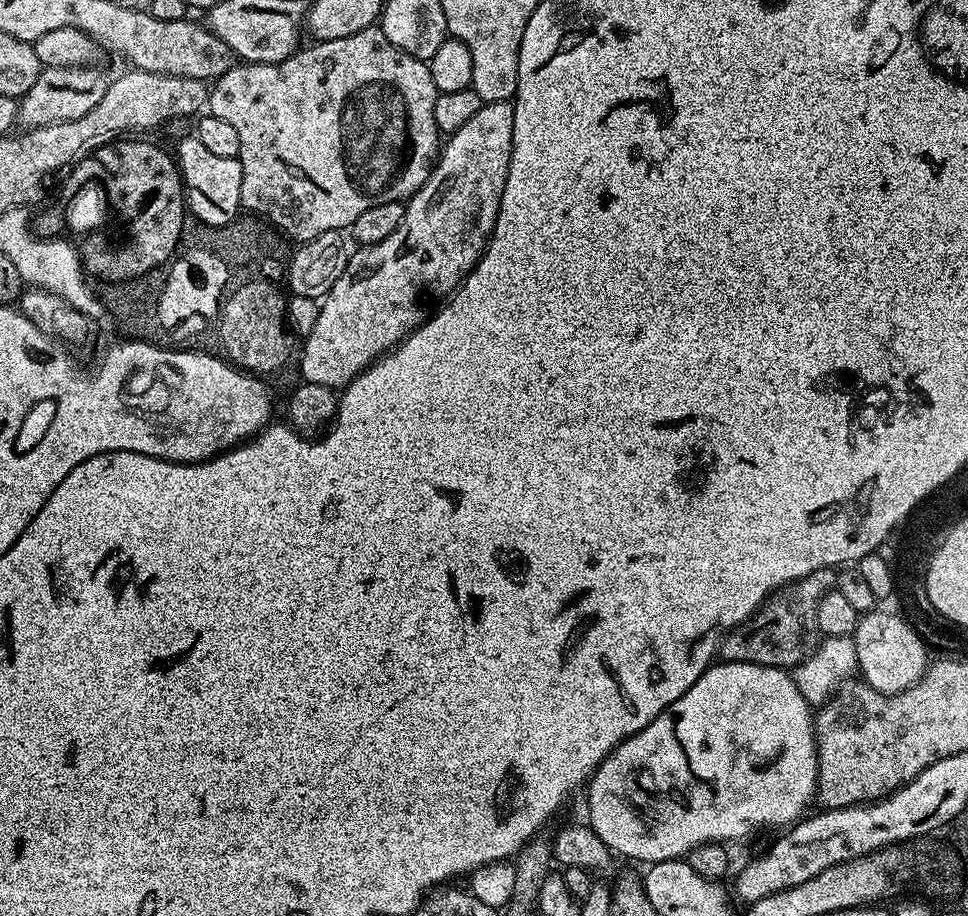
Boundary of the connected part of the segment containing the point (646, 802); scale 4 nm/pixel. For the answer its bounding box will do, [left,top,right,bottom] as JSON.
[586,662,818,865]

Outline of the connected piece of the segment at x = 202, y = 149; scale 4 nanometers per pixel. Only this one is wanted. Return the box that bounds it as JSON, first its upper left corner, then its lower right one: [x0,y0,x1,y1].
[174,134,242,228]

